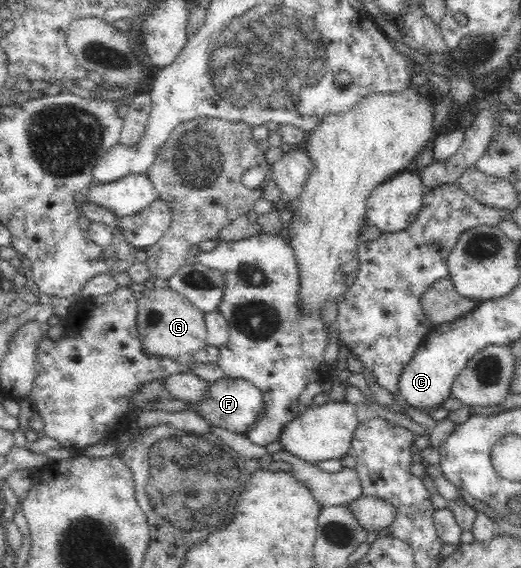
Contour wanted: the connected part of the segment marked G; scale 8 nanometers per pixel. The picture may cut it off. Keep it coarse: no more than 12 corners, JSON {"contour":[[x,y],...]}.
{"contour":[[169,287],[148,288],[136,325],[149,356],[195,356],[204,313]]}

